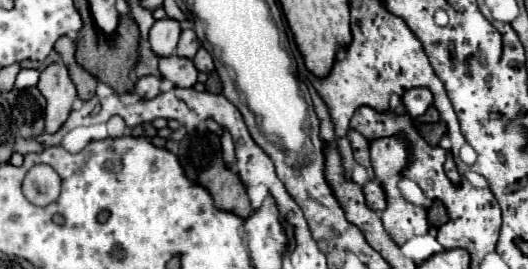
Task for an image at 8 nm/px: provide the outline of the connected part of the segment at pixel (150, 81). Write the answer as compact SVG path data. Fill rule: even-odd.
M143 76L143 78L139 78L135 82L135 94L143 96L145 100L151 100L151 98L155 98L161 92L159 84L161 84L159 78L155 78L155 76Z

